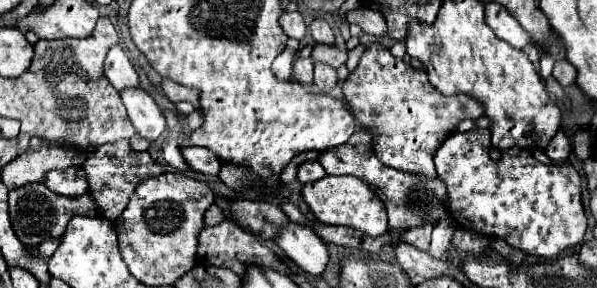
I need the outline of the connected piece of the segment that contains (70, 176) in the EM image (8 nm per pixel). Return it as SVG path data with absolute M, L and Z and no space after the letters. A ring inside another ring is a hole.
M70 167L66 171L50 171L46 173L44 185L64 197L80 197L88 191L88 181L82 167Z

